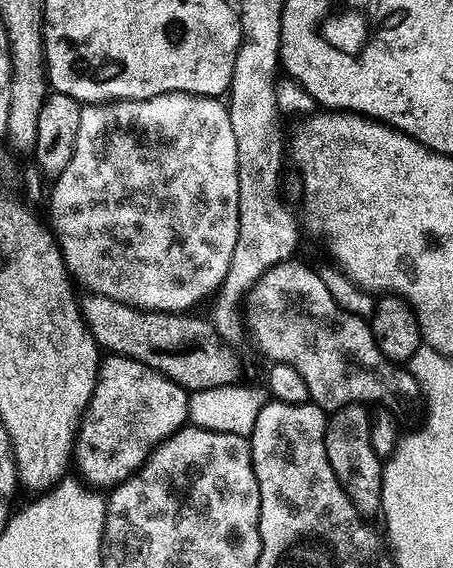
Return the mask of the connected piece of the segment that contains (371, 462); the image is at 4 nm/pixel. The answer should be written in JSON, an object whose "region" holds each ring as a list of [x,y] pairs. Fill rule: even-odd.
{"region":[[[348,404],[331,413],[326,426],[326,458],[330,458],[330,466],[338,478],[340,485],[346,490],[350,502],[354,502],[361,516],[372,518],[379,513],[382,498],[382,478],[384,470],[382,457],[374,454],[374,446],[370,446],[370,426],[372,417],[369,409],[362,404]]]}

